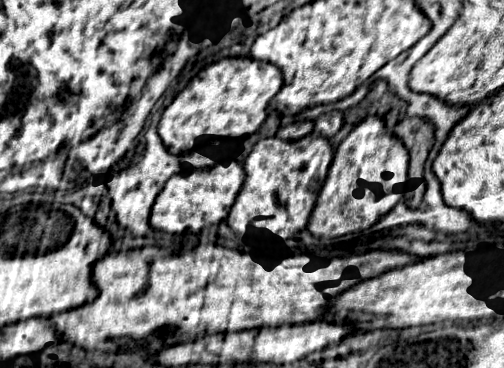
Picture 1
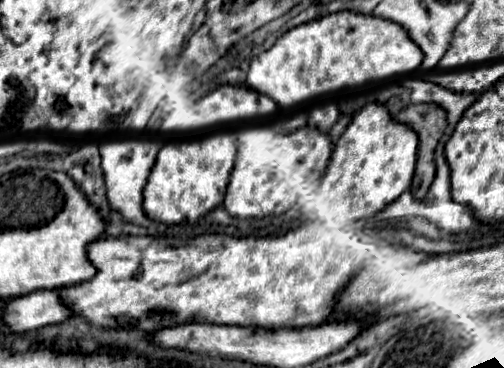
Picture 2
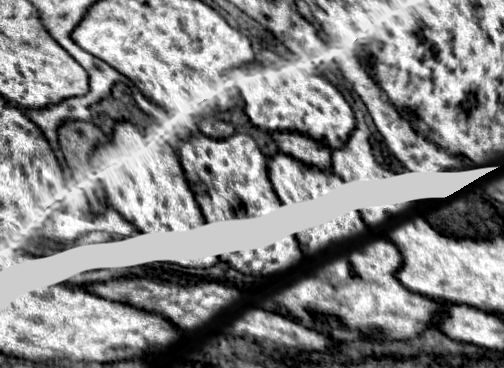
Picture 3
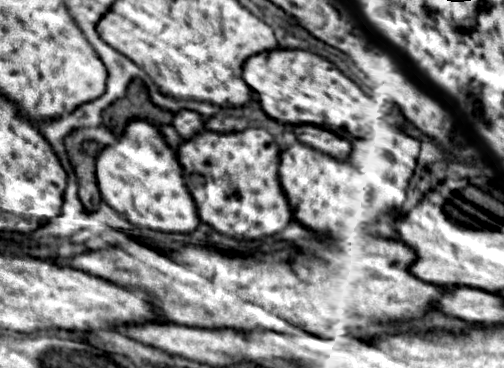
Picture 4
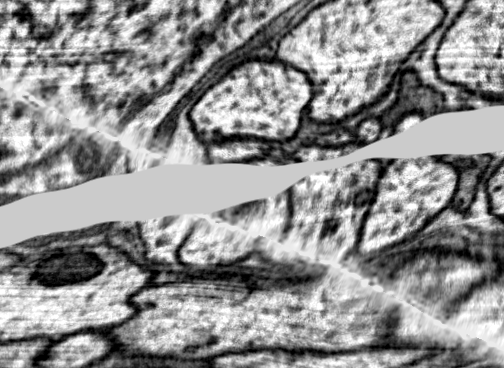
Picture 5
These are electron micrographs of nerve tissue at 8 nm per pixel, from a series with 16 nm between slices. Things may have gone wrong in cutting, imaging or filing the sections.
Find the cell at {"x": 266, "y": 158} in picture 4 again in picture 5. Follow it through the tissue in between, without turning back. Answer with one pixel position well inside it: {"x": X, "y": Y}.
{"x": 330, "y": 202}

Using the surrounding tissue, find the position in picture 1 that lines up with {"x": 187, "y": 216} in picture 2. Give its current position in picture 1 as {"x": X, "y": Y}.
{"x": 191, "y": 226}

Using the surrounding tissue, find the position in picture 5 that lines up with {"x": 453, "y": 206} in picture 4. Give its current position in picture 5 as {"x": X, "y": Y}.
{"x": 93, "y": 265}

